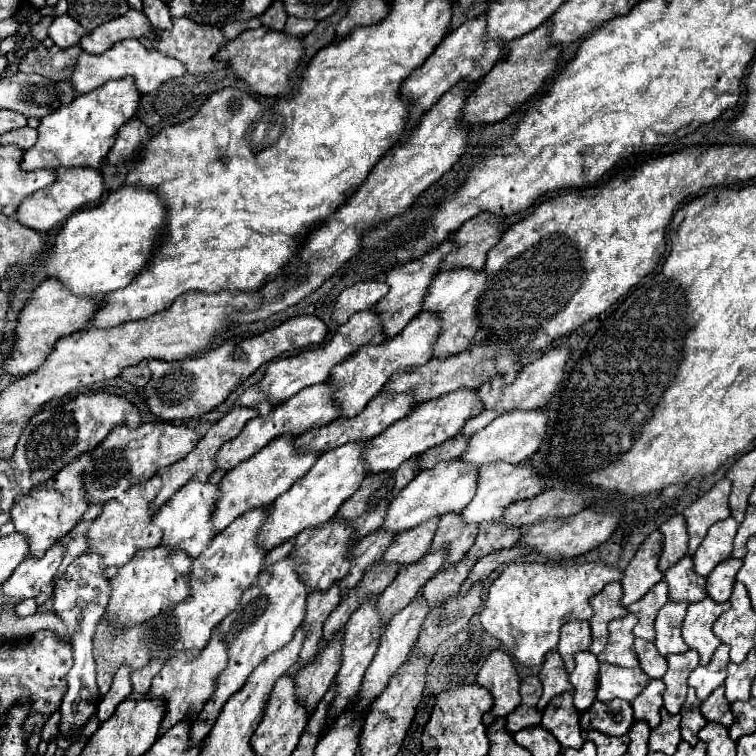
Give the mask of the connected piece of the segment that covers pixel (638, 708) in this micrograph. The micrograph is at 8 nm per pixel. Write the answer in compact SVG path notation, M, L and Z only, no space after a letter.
M650 680L650 684L632 702L634 718L644 720L652 728L658 726L660 708L662 708L662 694L664 694L664 682L662 680Z

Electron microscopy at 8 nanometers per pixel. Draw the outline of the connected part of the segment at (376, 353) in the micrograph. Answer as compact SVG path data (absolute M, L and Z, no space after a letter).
M430 310L420 312L392 340L386 340L382 344L366 344L366 346L362 346L362 350L352 354L348 360L334 366L330 382L338 388L334 398L340 406L340 416L344 416L344 418L356 416L366 406L366 402L370 402L382 390L382 386L388 382L388 378L396 370L408 370L412 366L422 366L424 362L428 362L434 352L434 342L440 334L440 324L442 324L442 320L438 320L438 316L434 312L430 312Z

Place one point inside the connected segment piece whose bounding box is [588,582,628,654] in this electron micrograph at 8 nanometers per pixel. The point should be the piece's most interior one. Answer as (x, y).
(606, 605)

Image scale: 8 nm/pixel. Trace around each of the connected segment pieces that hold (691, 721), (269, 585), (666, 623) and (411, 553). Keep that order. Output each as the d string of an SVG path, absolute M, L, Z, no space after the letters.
M688 688L688 698L680 710L680 716L682 716L680 724L682 740L686 740L690 746L696 746L698 732L706 726L706 718L700 714L700 700L696 698L696 692L692 688Z
M286 556L284 560L268 566L260 574L258 582L242 594L236 610L220 622L220 626L222 626L220 630L222 630L224 642L228 646L228 668L218 676L216 690L210 696L210 700L206 702L204 710L198 714L198 722L194 720L194 726L190 732L190 738L192 738L190 744L192 742L200 744L208 736L210 728L214 726L214 722L220 716L222 706L228 702L228 698L244 686L244 682L248 680L252 670L268 654L286 646L292 640L298 624L302 624L304 612L306 612L308 590L306 590L306 584L302 582L300 574L296 572L296 566L298 566L298 562L292 556Z
M666 602L656 616L656 650L666 656L672 652L686 652L688 646L680 636L680 626L686 616L686 602Z
M438 518L434 522L424 522L422 526L414 526L414 530L406 530L406 534L398 534L390 548L384 552L384 562L410 564L420 560L428 550L434 538L434 530L438 528Z

